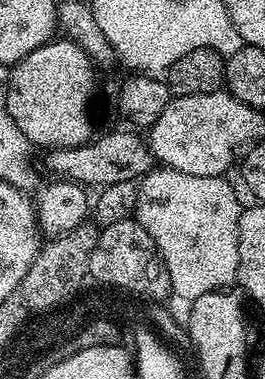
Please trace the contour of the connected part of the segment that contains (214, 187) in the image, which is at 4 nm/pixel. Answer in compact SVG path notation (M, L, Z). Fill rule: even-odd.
M154 167L153 171L142 176L137 184L137 207L135 218L155 238L155 246L167 266L171 278L172 295L184 302L192 302L199 294L220 292L237 280L239 270L239 218L243 203L237 192L228 184L225 176L200 176L183 174L183 170Z

